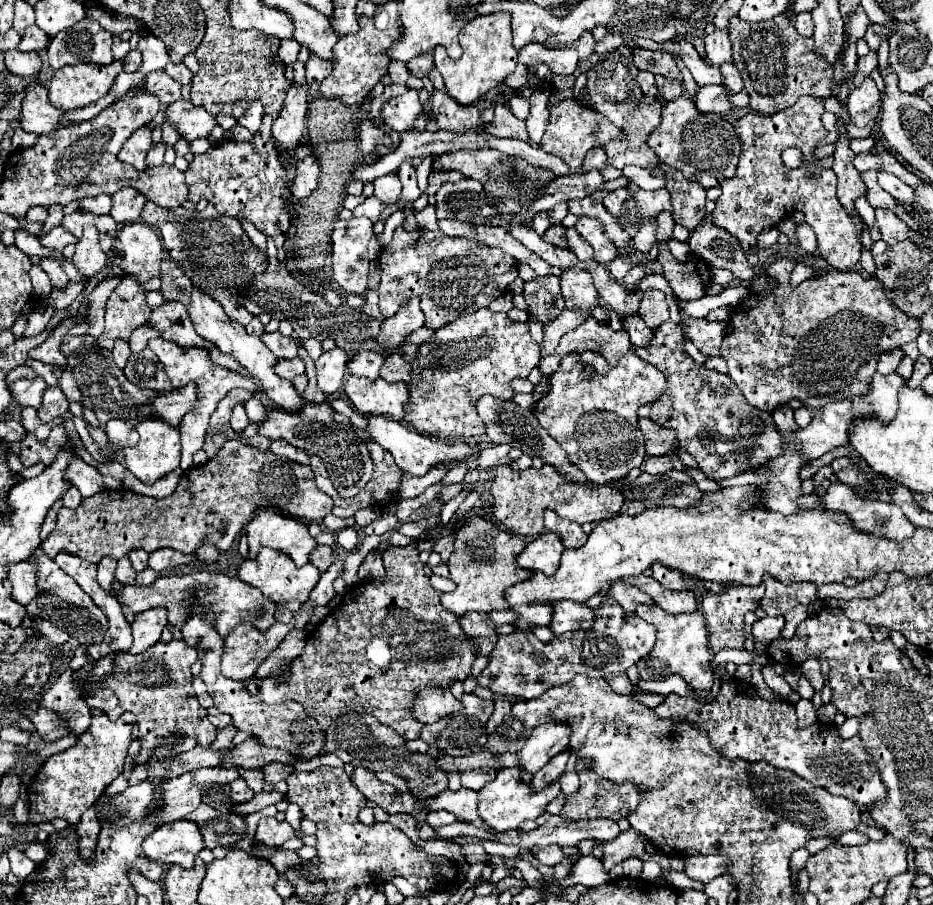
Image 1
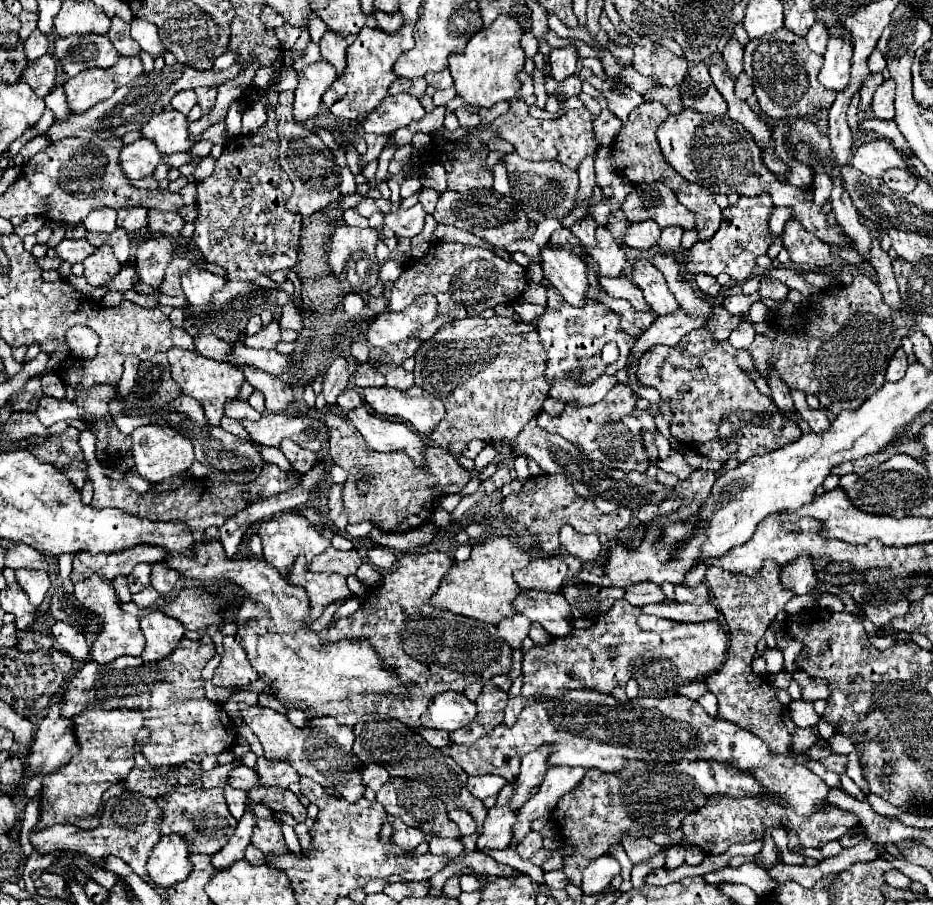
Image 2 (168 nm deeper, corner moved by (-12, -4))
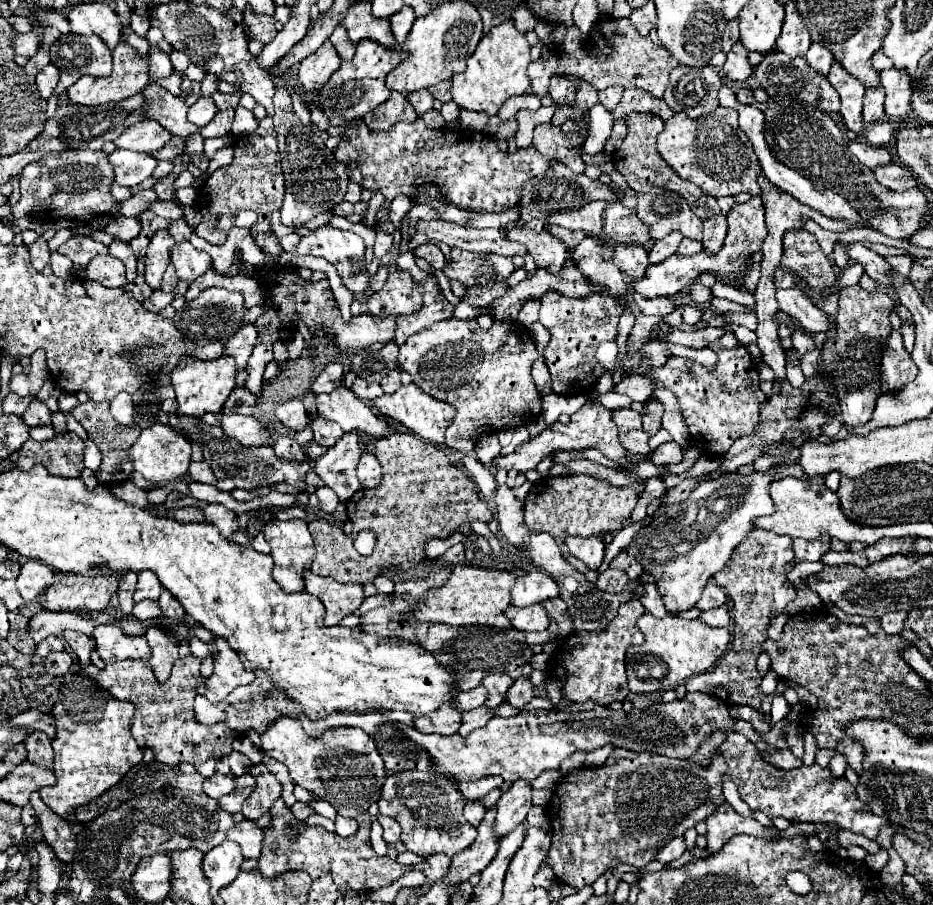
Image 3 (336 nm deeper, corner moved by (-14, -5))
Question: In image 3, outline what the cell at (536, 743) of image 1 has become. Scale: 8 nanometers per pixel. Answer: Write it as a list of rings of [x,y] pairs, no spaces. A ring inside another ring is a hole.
[[[524,779],[512,783],[512,787],[500,795],[496,803],[496,821],[494,821],[494,835],[498,839],[512,833],[526,819],[526,813],[532,807],[530,797],[532,787]]]

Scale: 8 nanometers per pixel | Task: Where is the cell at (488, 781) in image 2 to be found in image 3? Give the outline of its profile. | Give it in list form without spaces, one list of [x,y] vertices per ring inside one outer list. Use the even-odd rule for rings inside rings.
[[[484,777],[472,783],[458,783],[458,789],[466,799],[482,799],[486,793],[500,787],[502,783],[504,783],[502,777]]]

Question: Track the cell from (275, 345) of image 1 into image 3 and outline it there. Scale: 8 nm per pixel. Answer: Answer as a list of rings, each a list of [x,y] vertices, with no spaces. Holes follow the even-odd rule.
[[[254,325],[240,327],[226,343],[224,343],[224,355],[230,355],[236,359],[238,367],[244,367],[248,363],[248,357],[252,355],[252,349],[256,345],[256,329]]]

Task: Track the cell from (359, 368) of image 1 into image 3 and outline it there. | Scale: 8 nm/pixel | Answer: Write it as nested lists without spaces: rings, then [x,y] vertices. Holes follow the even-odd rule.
[[[356,379],[350,389],[356,393],[356,397],[368,399],[368,401],[372,401],[372,399],[376,399],[376,397],[380,397],[384,393],[378,383],[370,383],[366,379]]]

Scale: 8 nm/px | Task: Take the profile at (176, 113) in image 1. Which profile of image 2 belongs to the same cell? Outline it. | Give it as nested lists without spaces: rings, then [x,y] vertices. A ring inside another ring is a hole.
[[[168,110],[152,116],[144,124],[142,136],[148,140],[154,140],[162,154],[190,152],[196,144],[194,140],[190,140],[186,116],[178,110]]]

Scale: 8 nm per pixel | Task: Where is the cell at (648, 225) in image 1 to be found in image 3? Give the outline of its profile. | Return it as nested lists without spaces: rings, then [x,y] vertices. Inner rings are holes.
[[[614,201],[608,205],[604,211],[604,233],[620,241],[624,245],[648,245],[650,243],[650,233],[648,227],[636,217],[634,209],[624,207],[620,201]]]

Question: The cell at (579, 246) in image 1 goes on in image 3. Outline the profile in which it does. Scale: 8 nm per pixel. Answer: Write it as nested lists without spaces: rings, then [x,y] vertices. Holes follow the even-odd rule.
[[[592,201],[582,209],[572,209],[564,213],[554,213],[546,219],[548,225],[560,225],[566,229],[580,229],[590,237],[602,235],[602,215],[608,201]]]

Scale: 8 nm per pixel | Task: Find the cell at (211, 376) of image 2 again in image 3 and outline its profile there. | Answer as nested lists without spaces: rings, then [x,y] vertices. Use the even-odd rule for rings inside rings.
[[[220,357],[216,361],[200,361],[200,359],[184,359],[178,369],[172,371],[172,387],[176,391],[178,411],[176,415],[192,415],[202,417],[204,413],[220,413],[224,401],[236,387],[236,361],[232,357]]]

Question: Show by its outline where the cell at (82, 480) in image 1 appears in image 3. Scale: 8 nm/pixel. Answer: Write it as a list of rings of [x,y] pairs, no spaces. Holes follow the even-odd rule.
[[[70,431],[60,433],[48,441],[28,439],[18,451],[16,467],[28,471],[32,469],[32,465],[42,463],[48,469],[48,473],[70,477],[70,461],[74,457],[82,457],[82,451],[84,451],[84,441]]]

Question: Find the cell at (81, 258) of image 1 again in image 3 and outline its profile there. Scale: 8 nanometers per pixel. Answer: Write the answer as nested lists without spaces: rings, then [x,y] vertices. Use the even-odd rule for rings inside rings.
[[[96,255],[86,267],[86,279],[98,281],[104,287],[124,287],[128,283],[124,277],[124,265],[112,255]]]

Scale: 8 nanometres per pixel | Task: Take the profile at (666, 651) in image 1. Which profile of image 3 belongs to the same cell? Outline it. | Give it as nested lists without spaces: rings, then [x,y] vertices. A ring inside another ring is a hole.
[[[644,613],[638,619],[638,629],[644,633],[644,643],[626,651],[628,687],[632,693],[664,693],[684,685],[692,675],[706,673],[726,651],[730,643],[728,629],[712,629],[704,621],[686,621],[682,617],[654,617]]]

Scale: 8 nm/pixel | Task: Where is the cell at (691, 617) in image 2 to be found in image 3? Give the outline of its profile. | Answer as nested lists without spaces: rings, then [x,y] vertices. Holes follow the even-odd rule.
[[[726,605],[702,611],[698,619],[702,619],[710,627],[728,627],[730,625],[730,615],[728,615],[728,607]]]

